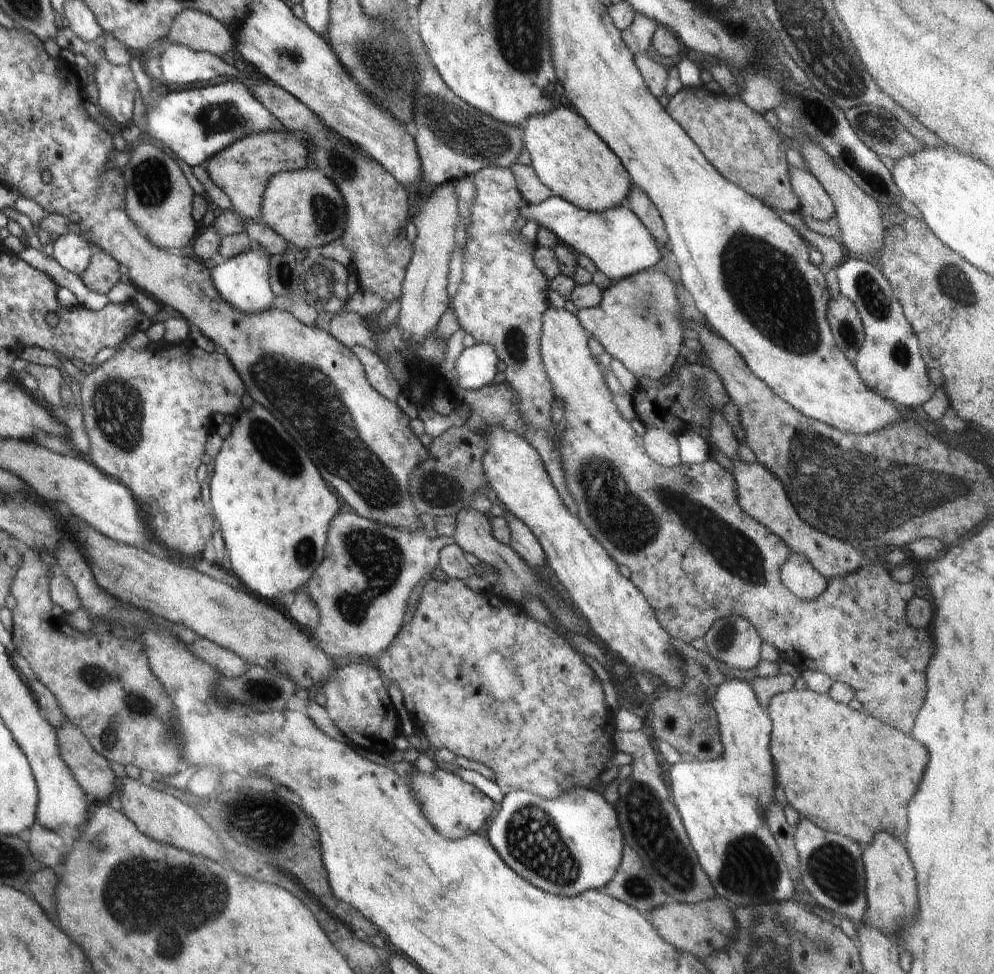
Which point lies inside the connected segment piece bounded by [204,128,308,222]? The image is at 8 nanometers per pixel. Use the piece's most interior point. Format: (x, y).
(242, 170)

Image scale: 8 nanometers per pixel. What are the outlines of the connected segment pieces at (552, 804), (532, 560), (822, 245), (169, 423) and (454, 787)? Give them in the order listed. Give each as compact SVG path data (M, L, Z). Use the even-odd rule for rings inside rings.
M522 790L510 792L504 796L500 812L488 828L488 842L500 854L500 858L524 880L544 892L558 896L578 896L590 888L600 890L606 886L621 863L624 846L614 806L602 794L592 790L574 790L560 800L544 800Z
M508 517L512 542L509 544L530 566L545 566L547 558L534 533L516 517Z
M776 211L776 213L786 224L789 224L795 229L810 247L814 247L822 255L826 270L839 266L842 258L844 258L844 250L842 250L841 243L838 239L814 232L804 220L802 220L803 216L798 211L795 213Z
M189 337L176 344L176 348L162 346L166 344L150 344L144 352L136 352L124 344L112 359L104 361L94 372L87 374L80 387L84 406L82 416L88 434L96 438L96 456L90 456L92 464L96 464L102 472L110 472L108 476L132 488L132 496L136 496L140 510L146 514L148 528L152 528L152 534L160 544L172 552L198 558L212 538L214 518L200 498L196 470L202 464L208 434L216 426L214 414L218 412L225 417L236 416L244 396L244 382L240 380L228 355L221 350L208 354L200 350Z
M436 767L433 773L421 773L414 768L408 780L410 780L409 783L414 790L417 801L424 808L422 812L424 814L430 812L428 820L434 822L432 826L436 826L436 830L440 830L440 834L450 836L450 838L462 838L462 834L466 836L472 832L480 832L484 822L496 809L493 800L484 796L484 793L475 786L439 767Z

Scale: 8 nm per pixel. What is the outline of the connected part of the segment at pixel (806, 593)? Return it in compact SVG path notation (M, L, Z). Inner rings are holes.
M791 554L788 557L788 562L780 570L780 580L796 596L808 600L808 598L816 598L818 594L824 592L826 578L820 576L820 574L821 572L818 572L808 562L806 556L802 556L802 554Z

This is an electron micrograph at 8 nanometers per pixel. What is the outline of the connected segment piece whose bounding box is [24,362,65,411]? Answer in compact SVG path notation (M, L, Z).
M28 362L24 370L36 378L42 400L54 411L62 408L63 399L60 394L65 384L61 372L53 367L45 367Z

